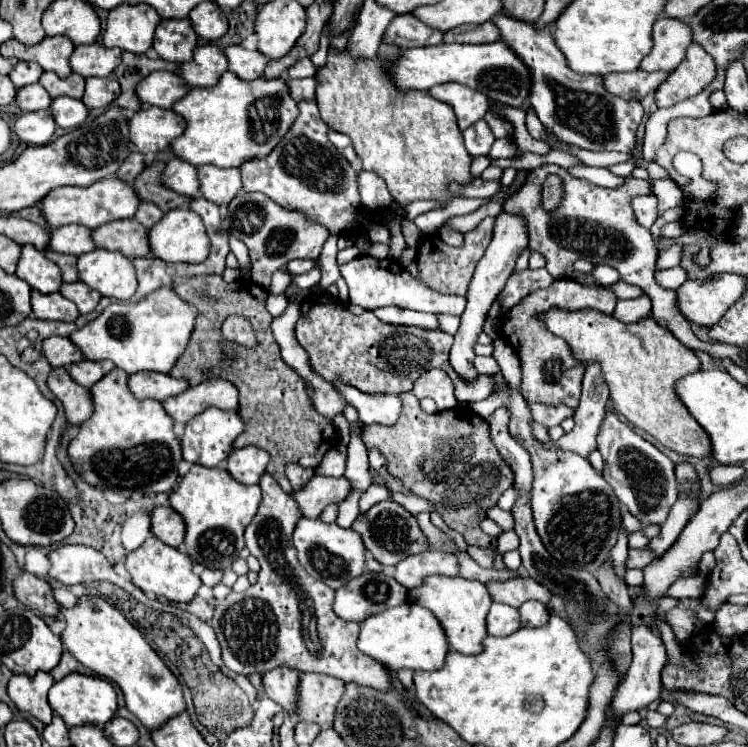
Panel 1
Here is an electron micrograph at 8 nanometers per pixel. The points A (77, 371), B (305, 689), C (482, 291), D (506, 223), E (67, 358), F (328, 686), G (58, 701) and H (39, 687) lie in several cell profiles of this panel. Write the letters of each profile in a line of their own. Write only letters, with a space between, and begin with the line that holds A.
A
B F
C D
E
G
H

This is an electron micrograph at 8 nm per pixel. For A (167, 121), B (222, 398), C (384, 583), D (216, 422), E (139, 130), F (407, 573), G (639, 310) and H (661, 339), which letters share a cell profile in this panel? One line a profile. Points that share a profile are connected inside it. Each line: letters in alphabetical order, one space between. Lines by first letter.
A E
B
C
D
F
G
H

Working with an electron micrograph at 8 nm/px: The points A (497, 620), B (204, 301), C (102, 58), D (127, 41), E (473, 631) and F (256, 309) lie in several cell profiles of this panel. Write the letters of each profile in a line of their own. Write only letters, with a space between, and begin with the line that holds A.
A
B F
C
D
E

